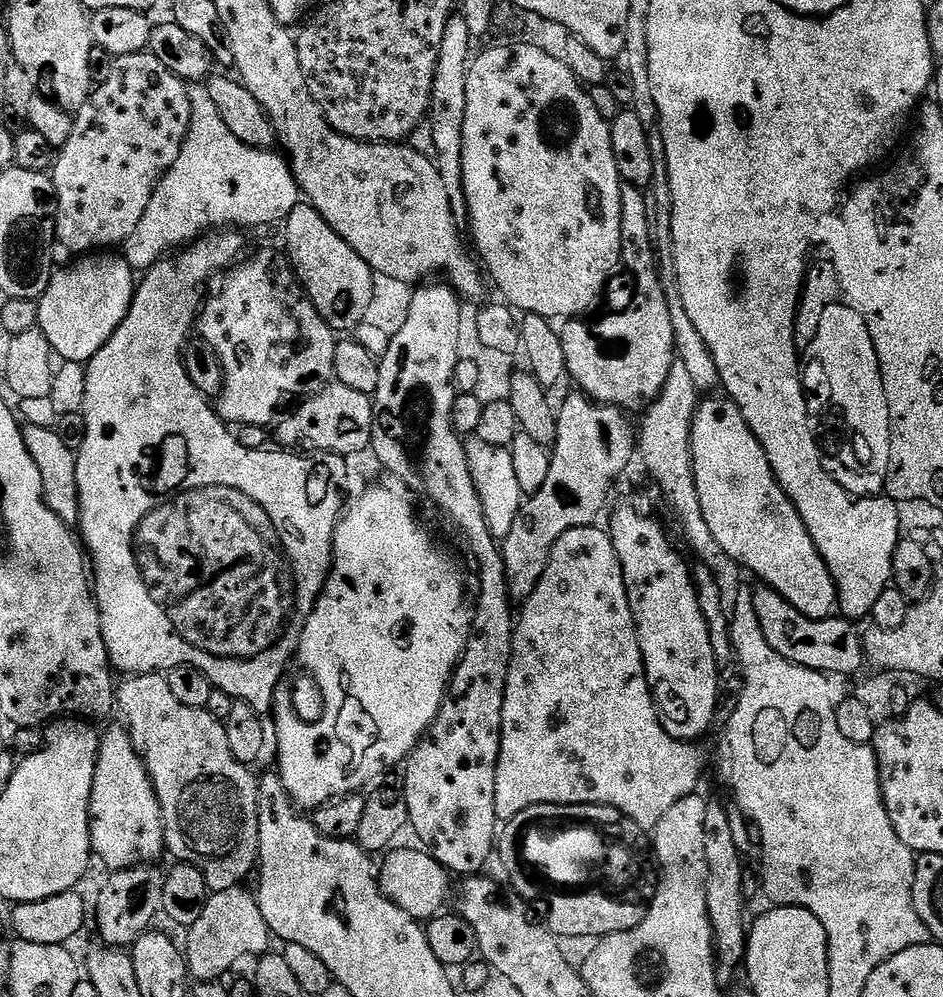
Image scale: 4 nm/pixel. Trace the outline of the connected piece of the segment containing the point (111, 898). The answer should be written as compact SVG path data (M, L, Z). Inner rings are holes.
M141 866L139 868L122 868L111 873L112 876L100 888L100 893L96 896L96 928L100 931L99 938L105 945L111 945L117 949L127 949L135 944L139 936L144 935L153 927L152 919L156 912L161 911L163 902L163 884L165 873L156 866Z

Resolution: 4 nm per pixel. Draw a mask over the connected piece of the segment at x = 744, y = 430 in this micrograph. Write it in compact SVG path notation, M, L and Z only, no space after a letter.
M712 398L699 401L692 420L692 458L702 514L715 541L730 559L736 560L748 572L752 571L761 585L782 594L782 598L786 598L786 602L790 602L790 606L797 608L803 616L809 616L811 620L829 619L838 608L836 583L822 554L814 546L814 538L810 538L796 506L776 481L774 470L766 458L766 450L762 450L758 438L754 438L746 418L742 418L742 410L738 410L733 400L708 399Z

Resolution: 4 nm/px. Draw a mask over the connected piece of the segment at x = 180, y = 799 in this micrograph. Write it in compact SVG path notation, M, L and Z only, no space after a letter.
M132 674L125 680L128 681L118 688L118 712L128 719L126 731L132 743L142 746L144 765L162 810L165 849L173 852L177 861L196 867L212 892L243 885L251 872L253 875L260 854L260 789L257 777L252 777L253 769L238 763L231 754L225 725L212 718L206 708L182 706L182 702L170 694L170 686L163 675Z

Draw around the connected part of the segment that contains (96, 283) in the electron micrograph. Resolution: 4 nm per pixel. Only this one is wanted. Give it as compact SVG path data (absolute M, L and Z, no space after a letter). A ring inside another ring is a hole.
M88 254L61 267L53 275L50 286L40 295L37 310L38 327L46 336L46 341L53 353L57 357L60 355L61 361L87 365L88 361L94 358L94 354L98 354L98 350L102 350L102 346L106 346L106 342L112 337L114 330L118 330L118 326L126 318L126 314L130 310L130 302L136 293L137 283L137 273L133 272L131 266L120 254Z

